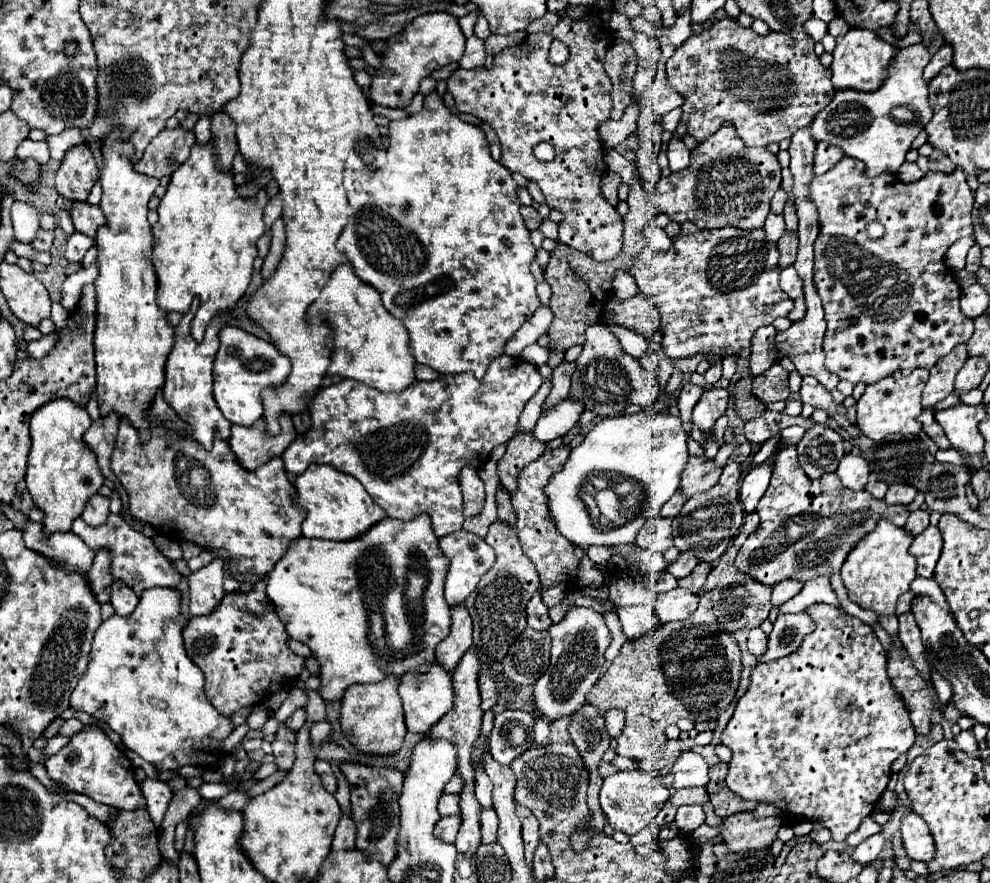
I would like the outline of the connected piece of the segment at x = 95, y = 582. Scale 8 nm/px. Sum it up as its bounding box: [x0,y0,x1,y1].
[88,549,112,603]

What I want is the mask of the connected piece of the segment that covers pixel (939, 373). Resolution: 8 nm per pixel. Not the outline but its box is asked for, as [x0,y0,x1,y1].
[922,343,968,407]

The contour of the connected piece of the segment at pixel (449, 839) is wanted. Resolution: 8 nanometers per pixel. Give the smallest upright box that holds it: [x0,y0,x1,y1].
[434,815,460,843]

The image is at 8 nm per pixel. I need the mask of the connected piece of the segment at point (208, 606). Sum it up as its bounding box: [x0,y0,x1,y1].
[186,559,224,615]

